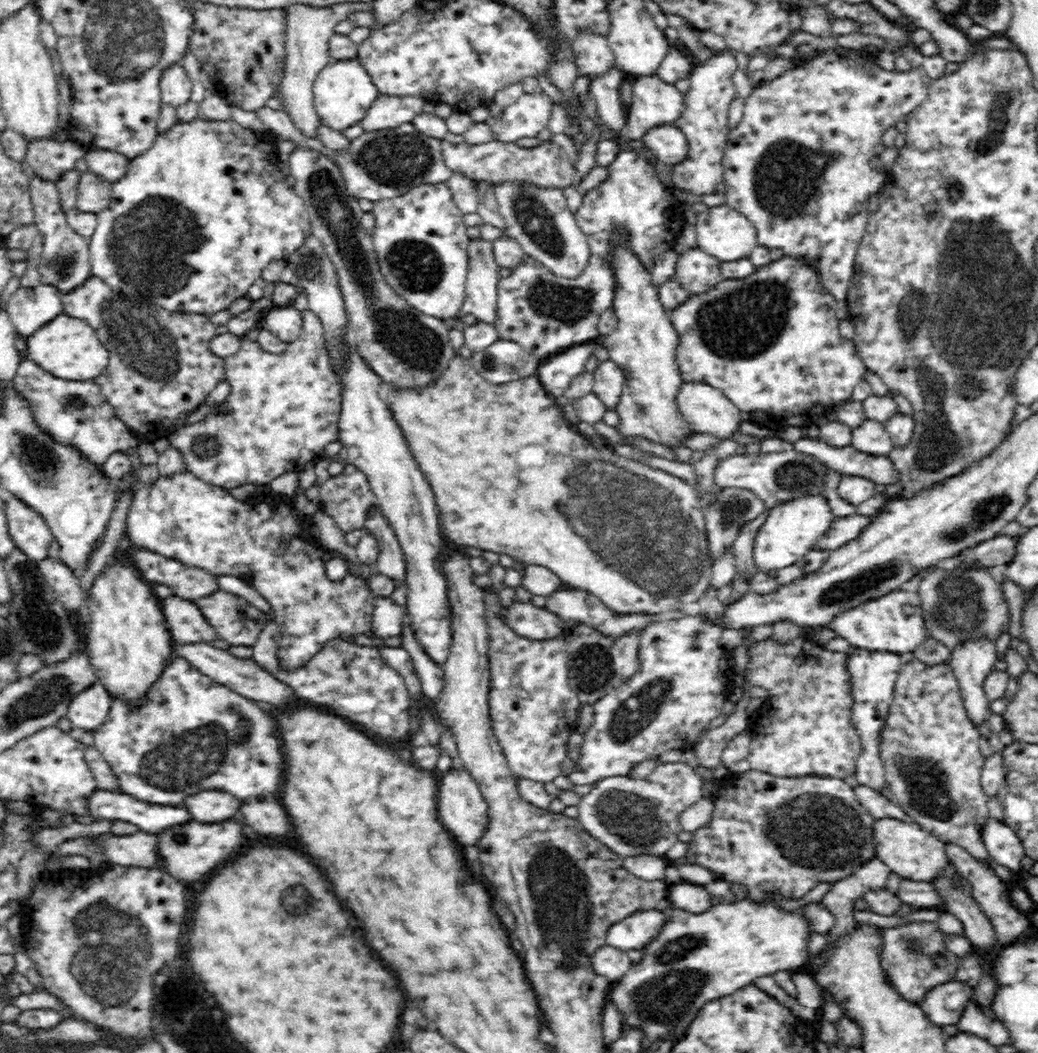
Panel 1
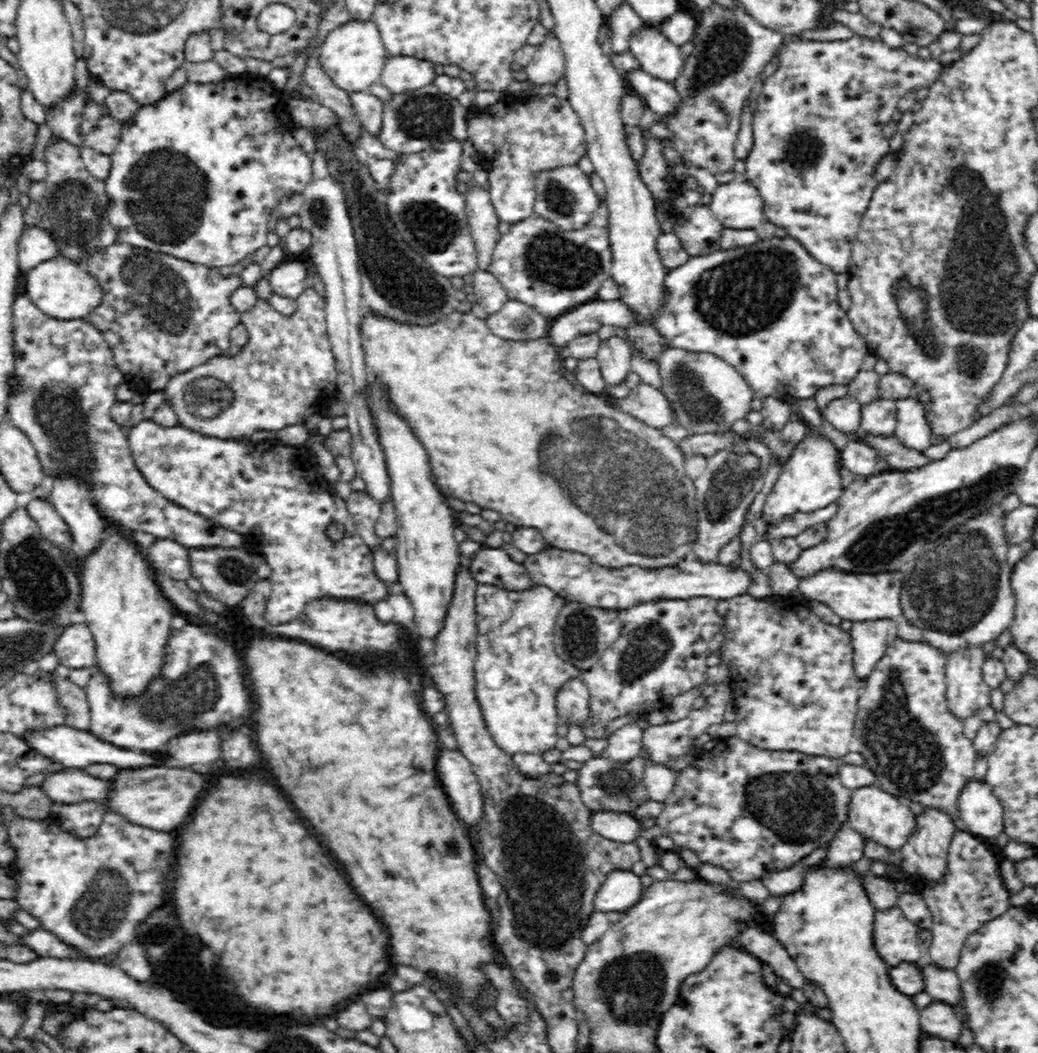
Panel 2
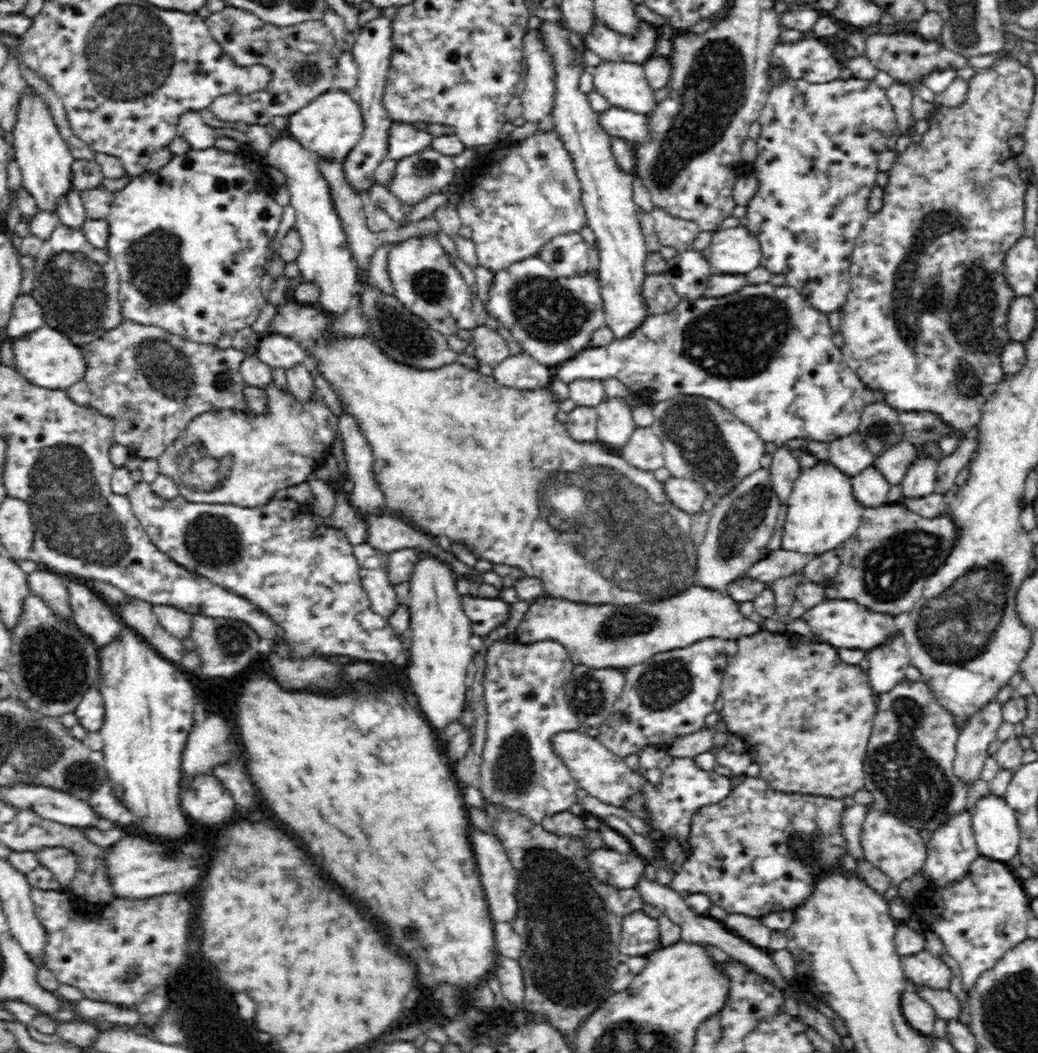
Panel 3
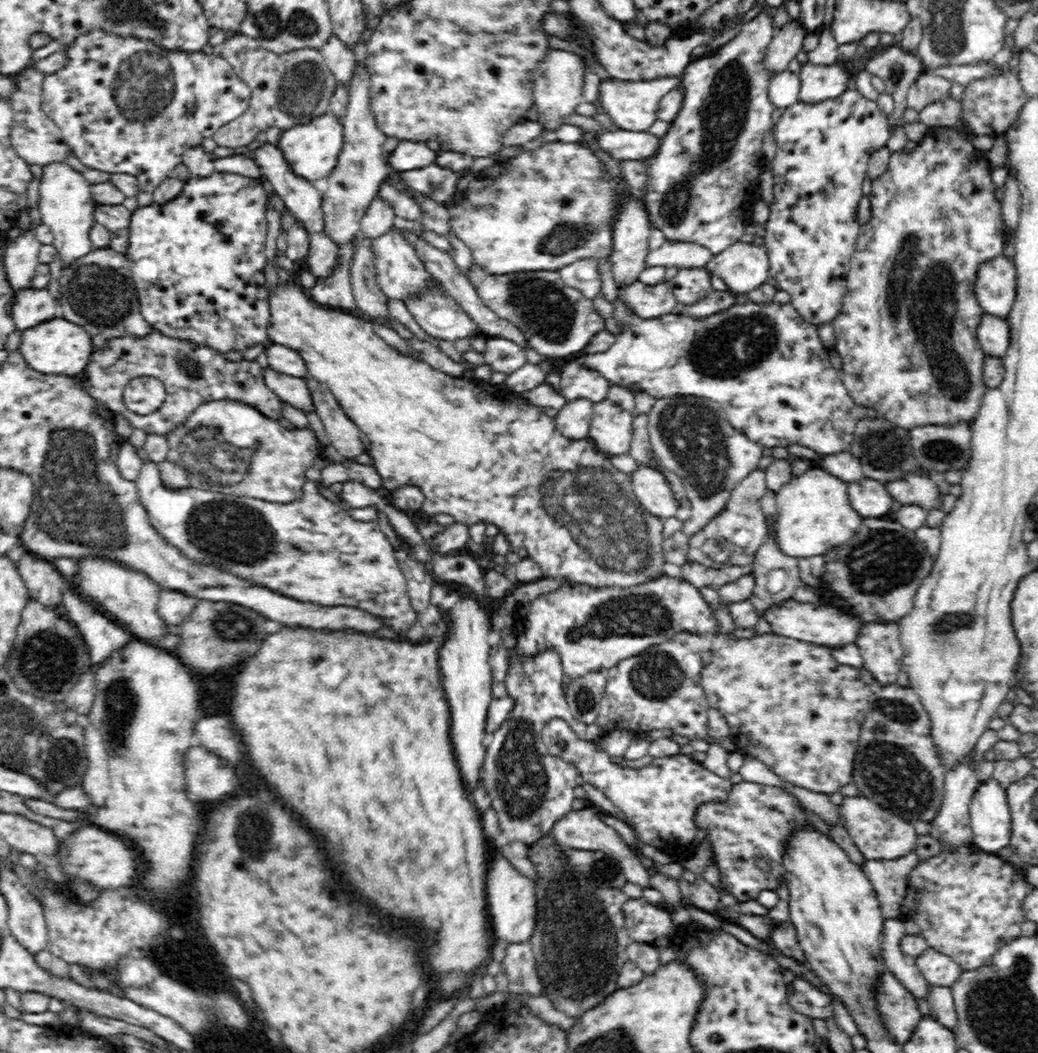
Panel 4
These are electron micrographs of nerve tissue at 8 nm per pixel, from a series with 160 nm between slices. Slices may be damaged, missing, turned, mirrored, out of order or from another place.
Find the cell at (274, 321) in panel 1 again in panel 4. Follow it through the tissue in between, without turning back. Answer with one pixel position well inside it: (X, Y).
(283, 358)

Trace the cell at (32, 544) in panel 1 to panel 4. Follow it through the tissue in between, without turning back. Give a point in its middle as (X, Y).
(13, 493)

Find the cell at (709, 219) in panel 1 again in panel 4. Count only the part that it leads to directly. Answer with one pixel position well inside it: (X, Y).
(744, 266)

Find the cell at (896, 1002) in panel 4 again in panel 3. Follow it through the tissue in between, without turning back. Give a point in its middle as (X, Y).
(918, 1011)

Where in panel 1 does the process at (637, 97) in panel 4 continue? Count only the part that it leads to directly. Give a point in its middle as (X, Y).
(655, 103)

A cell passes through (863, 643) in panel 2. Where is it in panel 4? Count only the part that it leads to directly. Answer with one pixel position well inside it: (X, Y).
(882, 651)

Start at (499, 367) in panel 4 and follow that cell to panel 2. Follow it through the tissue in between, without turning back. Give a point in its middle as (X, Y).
(490, 295)

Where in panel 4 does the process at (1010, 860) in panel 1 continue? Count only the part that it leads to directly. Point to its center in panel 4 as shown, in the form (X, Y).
(991, 817)

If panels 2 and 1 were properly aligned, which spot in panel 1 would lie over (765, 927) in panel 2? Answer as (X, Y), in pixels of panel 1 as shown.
(787, 962)

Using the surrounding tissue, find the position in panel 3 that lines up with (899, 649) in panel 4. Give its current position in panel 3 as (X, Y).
(906, 648)

